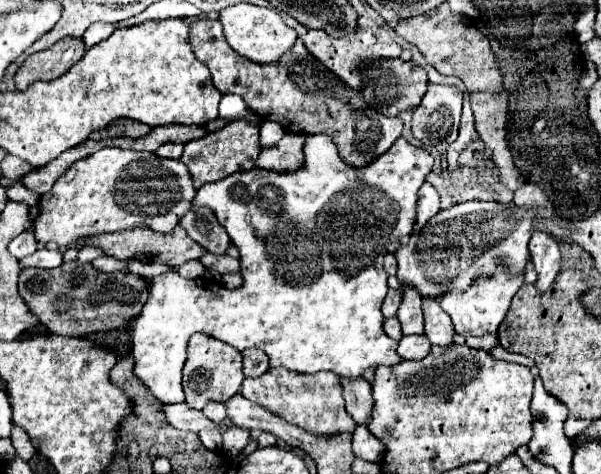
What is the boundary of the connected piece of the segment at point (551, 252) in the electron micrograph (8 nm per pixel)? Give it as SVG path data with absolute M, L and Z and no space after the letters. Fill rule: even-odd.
M534 232L530 238L530 250L532 250L532 264L538 274L536 290L546 292L560 270L558 242L546 232Z

